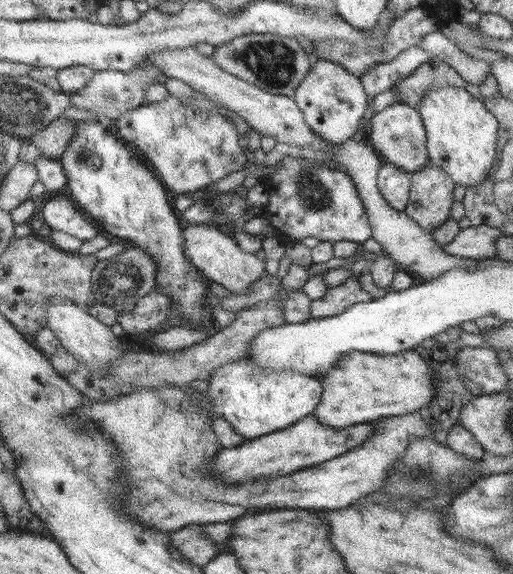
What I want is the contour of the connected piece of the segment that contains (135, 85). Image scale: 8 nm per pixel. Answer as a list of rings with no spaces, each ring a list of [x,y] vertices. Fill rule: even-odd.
[[[145,61],[144,68],[122,72],[115,70],[96,70],[93,79],[87,87],[77,93],[67,93],[75,107],[95,112],[107,120],[119,119],[125,113],[138,108],[145,103],[144,89],[152,83],[157,83],[157,77],[165,77],[166,73],[153,62]]]

